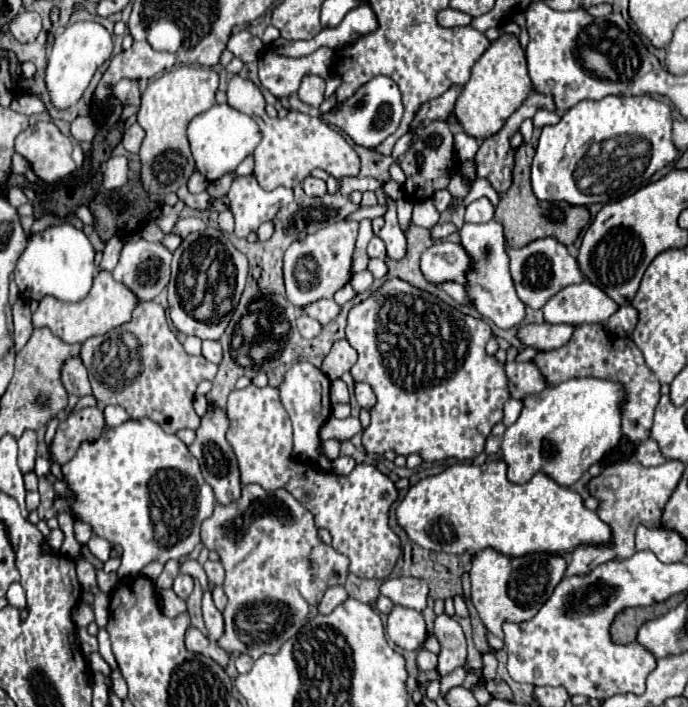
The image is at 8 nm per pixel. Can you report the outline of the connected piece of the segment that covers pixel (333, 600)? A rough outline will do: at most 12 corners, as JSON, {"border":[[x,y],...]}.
{"border":[[330,586],[318,604],[320,614],[330,614],[348,598],[342,586]]}

